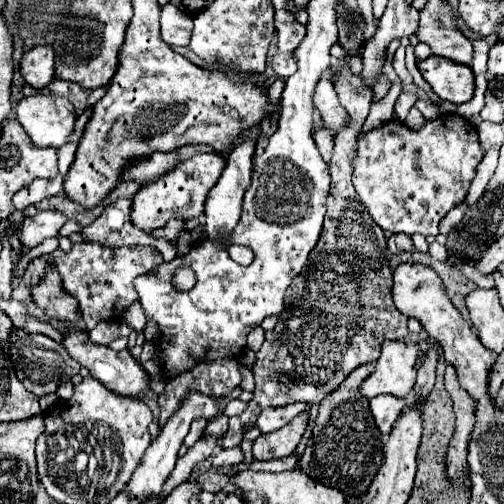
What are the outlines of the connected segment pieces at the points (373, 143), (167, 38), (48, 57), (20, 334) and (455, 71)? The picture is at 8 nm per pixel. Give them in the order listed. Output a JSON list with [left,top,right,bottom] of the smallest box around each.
[[353,115,485,235],[161,3,193,45],[21,47,55,89],[11,329,81,397],[417,55,475,105]]

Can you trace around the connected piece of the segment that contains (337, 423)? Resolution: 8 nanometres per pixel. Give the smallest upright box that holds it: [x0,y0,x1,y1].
[299,361,383,493]

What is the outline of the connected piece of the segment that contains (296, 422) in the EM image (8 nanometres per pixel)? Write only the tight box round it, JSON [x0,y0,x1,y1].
[253,411,309,459]

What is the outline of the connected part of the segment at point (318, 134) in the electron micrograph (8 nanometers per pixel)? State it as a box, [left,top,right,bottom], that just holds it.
[313,127,333,161]

